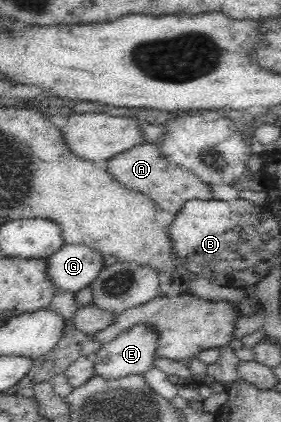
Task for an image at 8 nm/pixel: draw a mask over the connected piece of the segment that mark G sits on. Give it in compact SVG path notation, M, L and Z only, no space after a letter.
M62 245L45 257L45 274L55 290L76 293L101 271L102 255L85 245Z

